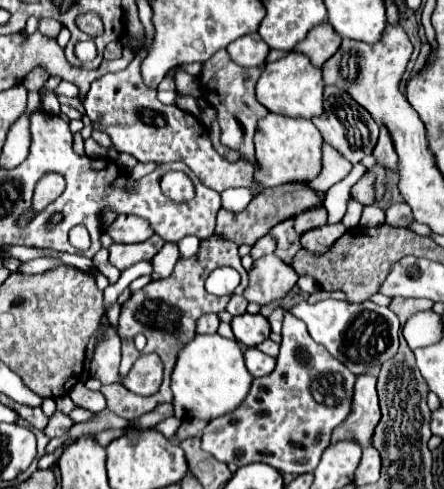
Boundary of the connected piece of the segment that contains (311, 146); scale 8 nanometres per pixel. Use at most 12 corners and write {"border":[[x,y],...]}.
{"border":[[268,113],[254,135],[256,183],[308,183],[322,135],[310,119]]}

